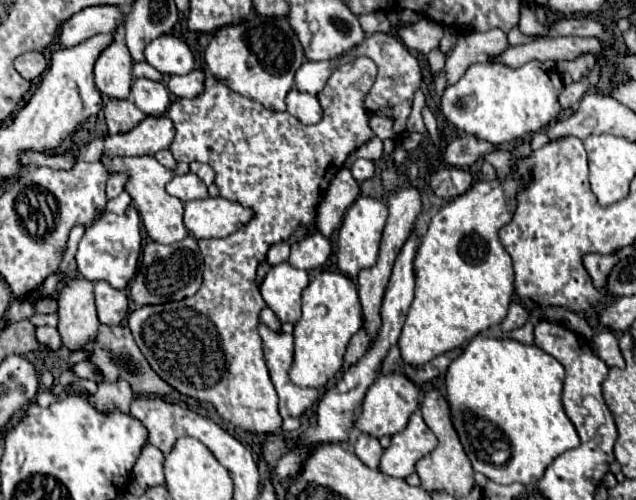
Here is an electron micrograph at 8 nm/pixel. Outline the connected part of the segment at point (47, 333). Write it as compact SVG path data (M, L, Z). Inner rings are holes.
M40 326L40 328L36 328L36 338L38 338L38 342L40 342L40 344L50 346L52 350L58 349L62 346L58 330L56 330L56 328L52 328L52 326Z

